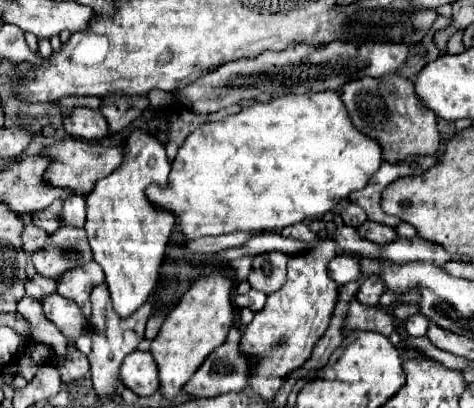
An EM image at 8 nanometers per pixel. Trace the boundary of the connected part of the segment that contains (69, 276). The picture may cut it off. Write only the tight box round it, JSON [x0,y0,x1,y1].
[57,260,105,318]

